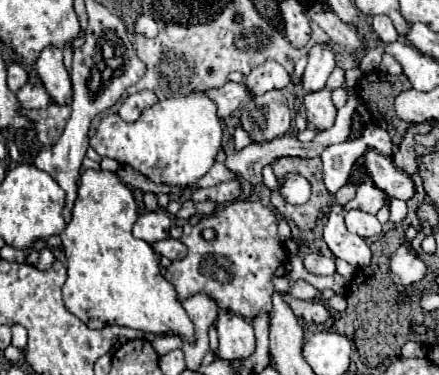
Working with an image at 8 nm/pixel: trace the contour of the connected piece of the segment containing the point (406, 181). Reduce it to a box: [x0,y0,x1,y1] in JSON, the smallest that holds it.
[364,149,416,225]

